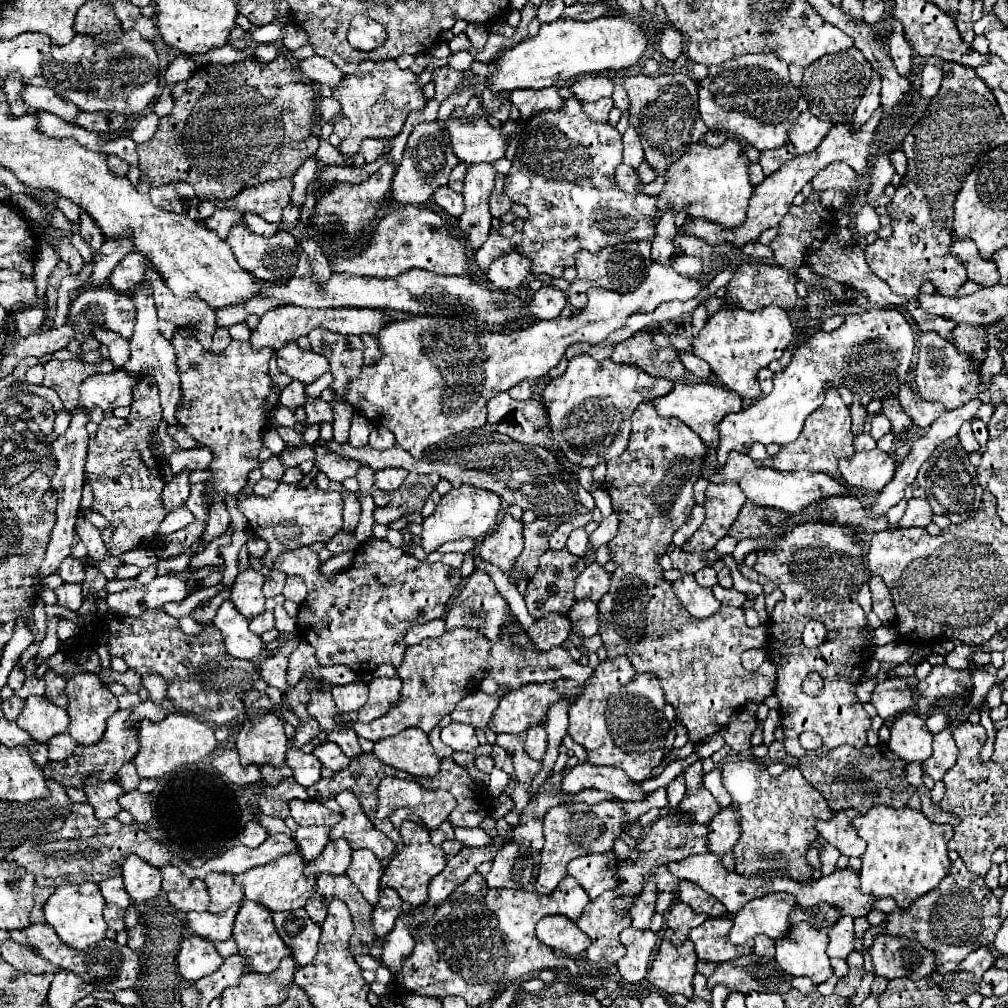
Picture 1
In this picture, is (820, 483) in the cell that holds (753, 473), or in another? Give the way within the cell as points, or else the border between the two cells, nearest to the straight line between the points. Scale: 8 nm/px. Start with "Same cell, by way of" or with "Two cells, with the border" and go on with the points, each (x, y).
Same cell, by way of (786, 486)

